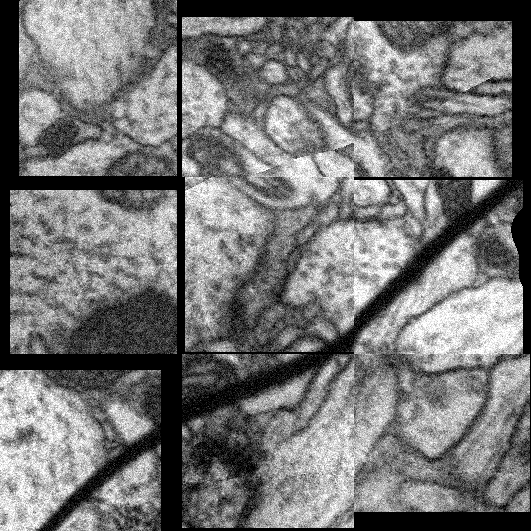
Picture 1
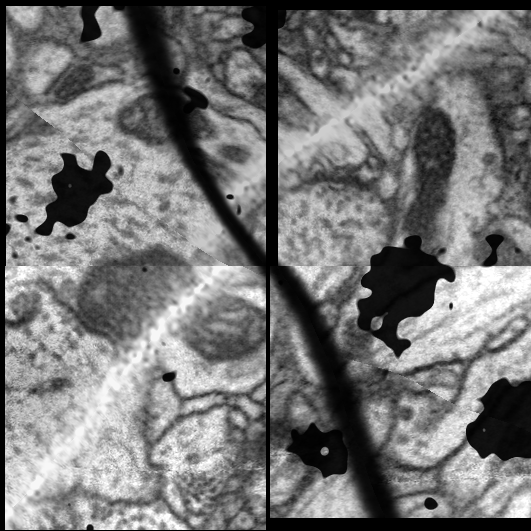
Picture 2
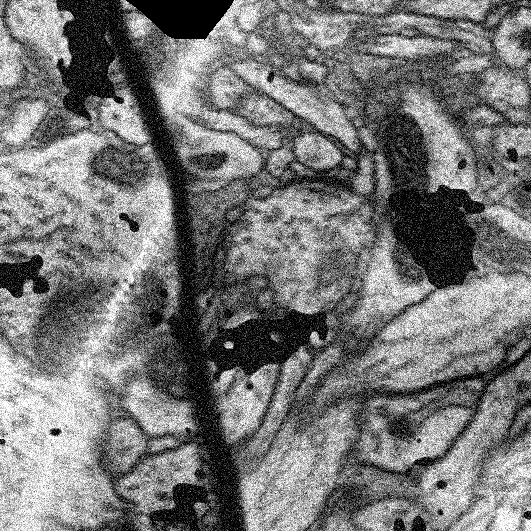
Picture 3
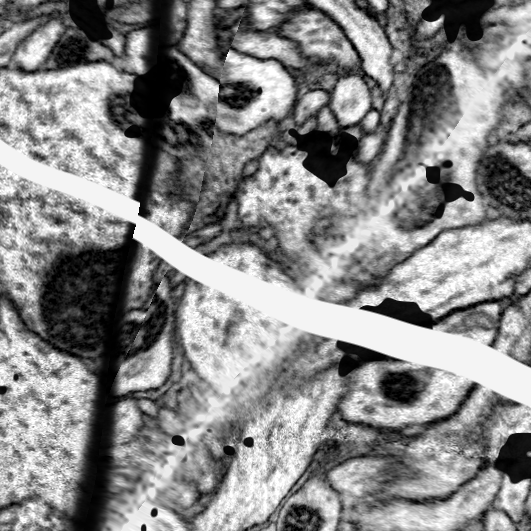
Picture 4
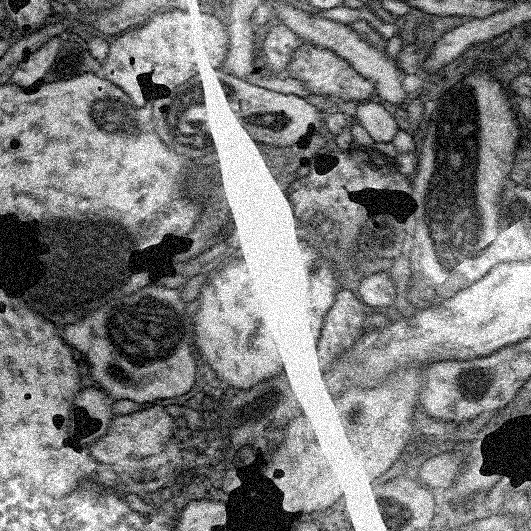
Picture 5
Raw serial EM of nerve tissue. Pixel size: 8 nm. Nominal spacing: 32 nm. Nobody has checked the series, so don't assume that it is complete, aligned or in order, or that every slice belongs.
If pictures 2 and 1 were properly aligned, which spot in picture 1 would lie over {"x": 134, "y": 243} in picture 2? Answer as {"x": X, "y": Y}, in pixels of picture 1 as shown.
{"x": 123, "y": 279}

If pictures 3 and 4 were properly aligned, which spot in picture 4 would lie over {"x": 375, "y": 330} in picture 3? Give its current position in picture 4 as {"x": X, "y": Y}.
{"x": 387, "y": 272}

